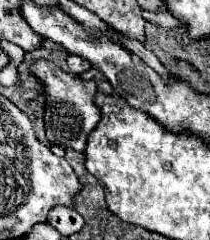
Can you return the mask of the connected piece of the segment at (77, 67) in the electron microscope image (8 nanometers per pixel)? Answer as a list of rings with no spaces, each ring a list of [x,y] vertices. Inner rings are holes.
[[[70,54],[68,56],[68,68],[74,72],[74,74],[82,74],[82,72],[86,72],[86,70],[90,70],[92,66],[90,66],[90,62],[86,62],[82,56],[78,56],[78,54]]]

